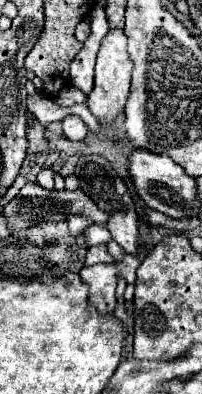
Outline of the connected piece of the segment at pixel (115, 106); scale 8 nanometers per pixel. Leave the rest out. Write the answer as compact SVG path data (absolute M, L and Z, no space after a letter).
M109 30L105 40L101 40L101 48L97 54L95 66L95 88L87 94L87 106L95 114L95 118L103 124L113 122L115 116L123 110L127 96L129 96L129 82L131 82L131 60L127 54L127 36L123 30Z

